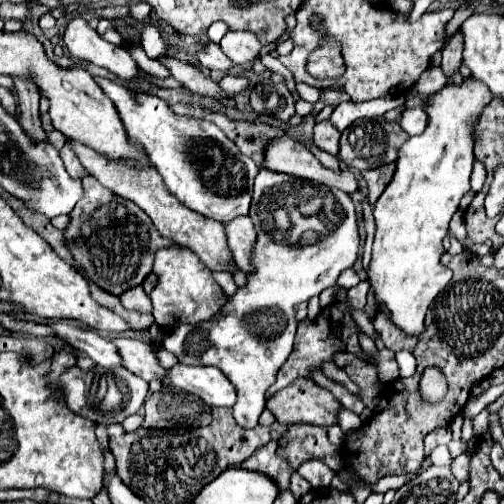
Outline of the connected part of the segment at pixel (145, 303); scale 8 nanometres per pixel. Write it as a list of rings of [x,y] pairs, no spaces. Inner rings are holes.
[[[132,287],[126,293],[120,295],[122,305],[130,311],[140,311],[140,313],[150,313],[152,311],[152,303],[150,297],[144,293],[142,287]]]

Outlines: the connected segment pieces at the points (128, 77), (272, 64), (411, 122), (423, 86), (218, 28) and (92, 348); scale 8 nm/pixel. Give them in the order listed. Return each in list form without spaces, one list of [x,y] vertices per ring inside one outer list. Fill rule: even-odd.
[[[72,19],[68,23],[64,43],[72,57],[104,67],[128,85],[138,79],[140,69],[136,61],[130,57],[130,53],[118,45],[104,41],[94,29],[88,27],[84,19]]]
[[[262,55],[260,57],[260,61],[270,69],[270,71],[274,71],[274,73],[278,73],[284,81],[286,81],[286,85],[288,85],[288,89],[290,89],[290,93],[292,93],[292,97],[298,101],[300,99],[300,95],[298,95],[298,91],[296,91],[296,83],[294,83],[294,77],[292,77],[292,73],[276,59],[276,57],[272,57],[272,55]]]
[[[420,107],[406,109],[400,117],[400,125],[408,135],[420,135],[426,129],[426,123],[428,123],[428,117],[426,117],[424,109],[420,109]]]
[[[428,67],[422,77],[416,83],[416,89],[420,91],[420,95],[428,97],[436,91],[440,91],[444,85],[448,83],[448,77],[444,77],[444,71],[440,67]]]
[[[214,23],[214,25],[208,29],[208,39],[214,41],[214,43],[218,43],[228,31],[230,31],[230,29],[228,29],[226,23]]]
[[[66,321],[52,323],[52,329],[58,333],[58,337],[68,343],[70,347],[86,353],[98,367],[122,367],[122,357],[116,349],[116,345],[110,339],[104,339],[96,331],[78,329]]]

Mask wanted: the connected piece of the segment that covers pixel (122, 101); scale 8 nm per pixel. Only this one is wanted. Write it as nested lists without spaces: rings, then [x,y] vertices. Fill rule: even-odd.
[[[96,77],[96,83],[104,89],[104,93],[116,105],[116,109],[124,121],[124,127],[128,131],[130,141],[140,143],[144,147],[150,163],[162,175],[162,179],[172,195],[176,195],[180,201],[184,201],[184,205],[188,205],[192,211],[196,211],[204,217],[216,219],[220,223],[228,223],[228,221],[232,221],[232,217],[248,215],[250,201],[252,201],[252,185],[254,185],[254,177],[260,171],[260,167],[250,157],[240,153],[240,149],[212,121],[202,121],[202,119],[194,119],[194,117],[180,117],[180,115],[172,113],[172,109],[160,97],[150,95],[150,93],[140,93],[140,97],[134,99],[130,95],[130,91],[116,81]]]

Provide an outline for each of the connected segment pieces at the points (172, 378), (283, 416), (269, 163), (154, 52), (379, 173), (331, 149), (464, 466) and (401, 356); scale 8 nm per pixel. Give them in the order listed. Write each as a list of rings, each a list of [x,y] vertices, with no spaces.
[[[178,363],[168,371],[164,383],[188,391],[212,407],[234,407],[236,403],[236,387],[228,381],[228,377],[224,377],[224,373],[220,373],[220,369],[210,365]]]
[[[296,379],[268,401],[268,409],[282,425],[338,425],[340,401],[328,389],[322,389],[312,379]]]
[[[290,137],[270,141],[266,145],[264,163],[266,169],[296,175],[328,187],[338,187],[344,193],[356,193],[360,189],[358,179],[350,169],[340,169],[340,171],[326,169],[302,143],[296,143]]]
[[[146,25],[146,27],[140,31],[140,45],[142,45],[142,49],[146,51],[146,55],[152,57],[152,59],[160,57],[160,55],[166,51],[164,39],[162,39],[160,31],[158,31],[154,25]]]
[[[390,163],[390,165],[370,169],[370,171],[362,173],[366,183],[368,183],[368,201],[370,201],[370,205],[374,205],[378,201],[378,197],[382,195],[382,191],[388,187],[388,183],[394,177],[394,171],[396,171],[396,163]]]
[[[326,119],[316,123],[314,127],[314,143],[328,151],[330,155],[338,155],[338,141],[340,141],[340,131]]]
[[[462,453],[460,457],[454,459],[454,463],[451,465],[452,473],[454,473],[454,477],[456,477],[460,483],[464,483],[464,481],[468,479],[468,463],[470,463],[468,453]]]
[[[398,351],[396,353],[396,361],[400,367],[400,377],[412,377],[416,371],[416,359],[412,353],[408,351]]]

